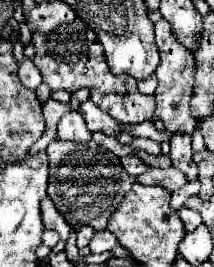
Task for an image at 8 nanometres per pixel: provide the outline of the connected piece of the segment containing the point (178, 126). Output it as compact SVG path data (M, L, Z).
M160 19L156 23L156 47L160 51L160 65L156 69L158 89L154 93L156 97L154 115L164 121L164 127L170 133L194 133L198 129L198 119L190 111L190 101L194 97L194 55L176 41L166 19Z

